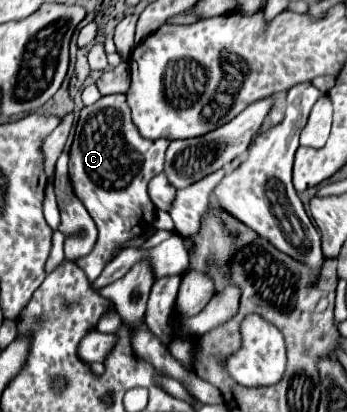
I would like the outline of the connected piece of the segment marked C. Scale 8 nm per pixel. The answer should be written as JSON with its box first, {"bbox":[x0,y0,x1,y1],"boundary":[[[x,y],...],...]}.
{"bbox":[69,93,167,281],"boundary":[[[123,93],[105,95],[97,103],[81,109],[69,151],[69,177],[75,195],[99,229],[95,251],[75,261],[87,273],[89,281],[99,277],[117,247],[153,231],[155,207],[147,195],[147,185],[163,171],[165,151],[167,143],[155,143],[139,135],[139,129],[135,129],[131,121],[131,109]]]}

